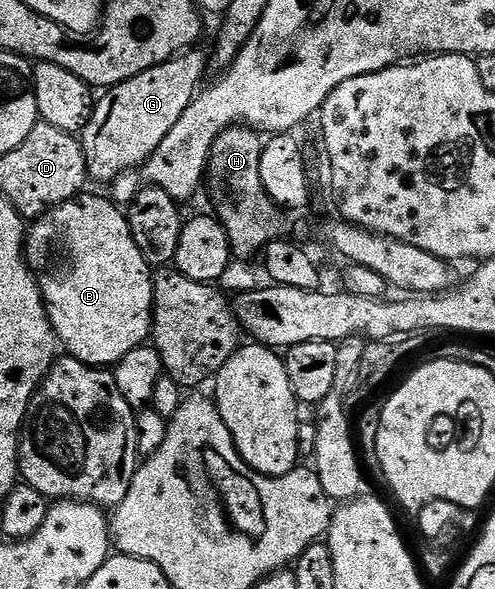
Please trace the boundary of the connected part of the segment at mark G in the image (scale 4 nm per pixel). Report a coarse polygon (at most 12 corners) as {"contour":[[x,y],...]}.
{"contour":[[194,47],[96,98],[79,134],[111,183],[144,166],[202,88]]}

